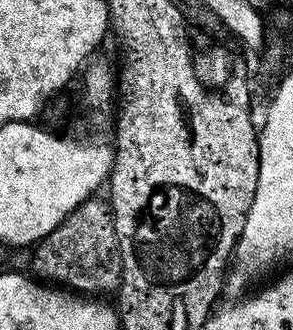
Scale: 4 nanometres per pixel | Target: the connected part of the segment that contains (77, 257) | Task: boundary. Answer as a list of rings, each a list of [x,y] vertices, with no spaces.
[[[94,196],[79,204],[79,208],[72,210],[49,235],[32,247],[32,273],[38,279],[58,287],[70,286],[73,289],[70,291],[84,292],[89,296],[101,296],[97,294],[105,294],[108,290],[113,292],[120,287],[121,249],[117,247],[110,207],[99,199]]]

